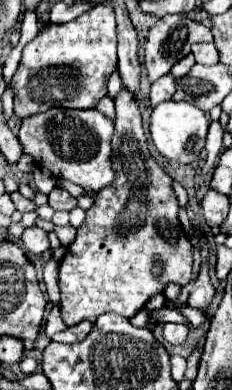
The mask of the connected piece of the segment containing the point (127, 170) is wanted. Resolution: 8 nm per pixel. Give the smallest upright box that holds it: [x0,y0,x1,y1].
[58,88,190,326]

